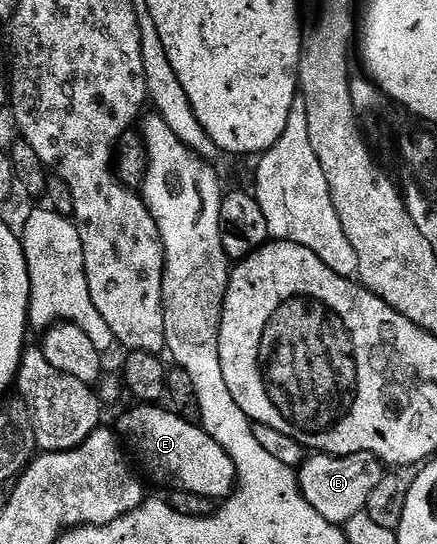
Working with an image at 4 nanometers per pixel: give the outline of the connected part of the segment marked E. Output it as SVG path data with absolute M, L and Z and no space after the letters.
M138 404L136 408L137 410L127 410L118 419L115 429L130 446L133 444L137 448L137 453L141 456L142 463L151 472L158 473L161 477L165 477L170 473L187 492L194 493L197 497L218 497L218 499L224 499L236 490L237 472L235 471L235 463L231 463L229 453L223 451L223 447L219 447L219 443L215 443L215 439L211 439L209 432L201 428L200 424L193 422L192 425L191 422L184 421L179 414L172 413L169 409L161 409L165 407L162 407L160 404Z

